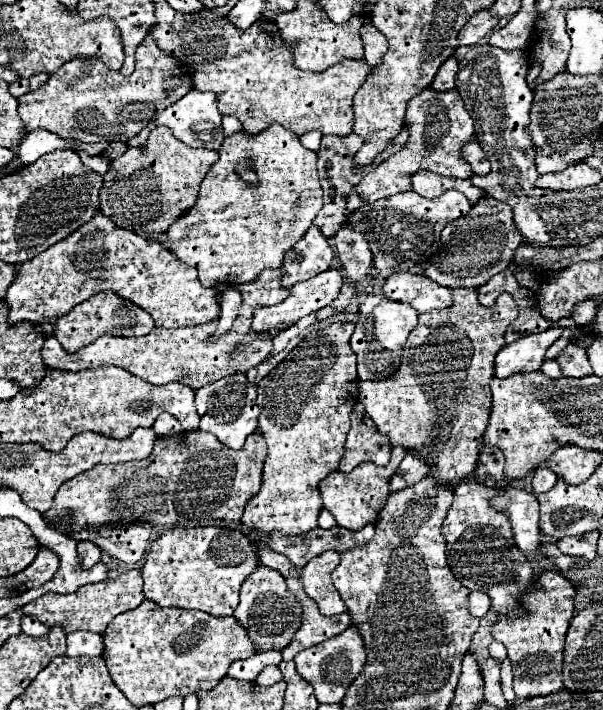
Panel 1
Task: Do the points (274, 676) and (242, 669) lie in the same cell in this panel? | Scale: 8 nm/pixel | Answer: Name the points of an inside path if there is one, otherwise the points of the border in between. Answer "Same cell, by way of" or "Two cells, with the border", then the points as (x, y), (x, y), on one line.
Two cells, with the border (255, 681), (256, 677), (259, 676), (260, 671), (263, 671), (267, 666), (278, 665)

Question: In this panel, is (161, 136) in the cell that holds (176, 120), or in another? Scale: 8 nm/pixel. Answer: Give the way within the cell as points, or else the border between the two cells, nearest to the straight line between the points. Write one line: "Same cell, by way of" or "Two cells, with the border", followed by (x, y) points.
Two cells, with the border (136, 148), (144, 149), (146, 147), (148, 137), (157, 126), (168, 126), (173, 131), (177, 140), (181, 140), (181, 142), (190, 146)

